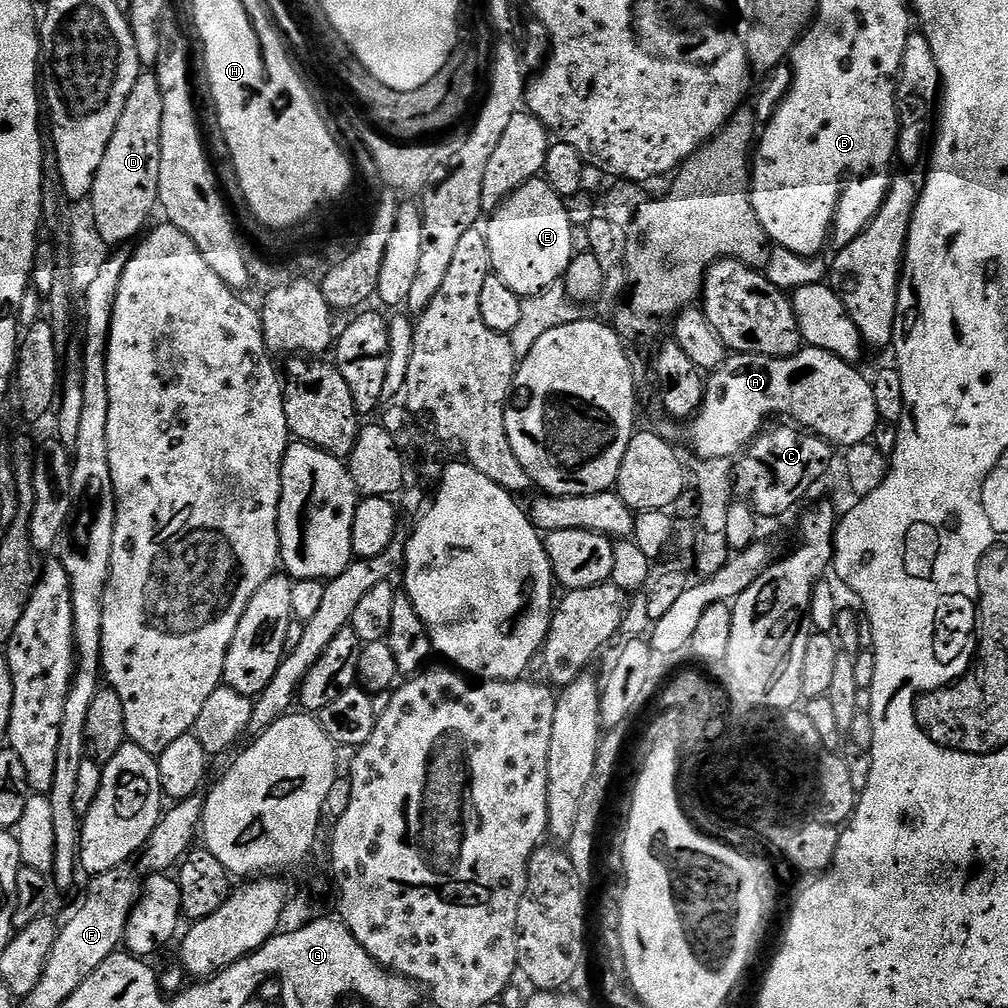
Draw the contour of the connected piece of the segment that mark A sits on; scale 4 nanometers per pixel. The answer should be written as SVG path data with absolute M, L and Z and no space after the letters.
M801 347L793 356L754 356L732 354L707 377L704 402L700 411L691 417L692 448L697 457L728 459L739 457L744 449L765 431L771 416L789 416L801 429L815 432L837 449L867 444L882 423L878 405L874 403L871 379L859 372L856 364L847 364L841 356L830 354L821 348Z

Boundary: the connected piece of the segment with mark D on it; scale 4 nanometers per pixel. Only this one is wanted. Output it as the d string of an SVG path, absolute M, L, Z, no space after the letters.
M141 71L138 82L134 82L134 90L130 90L130 98L126 98L126 106L122 106L122 118L118 118L118 126L114 126L114 136L110 138L110 144L106 146L106 154L102 157L102 166L98 166L98 174L94 178L90 197L96 230L109 246L124 246L120 244L126 243L127 240L135 241L149 227L148 219L151 218L152 211L157 211L160 199L158 174L160 173L160 135L162 134L163 109L162 88L158 86L155 71Z

